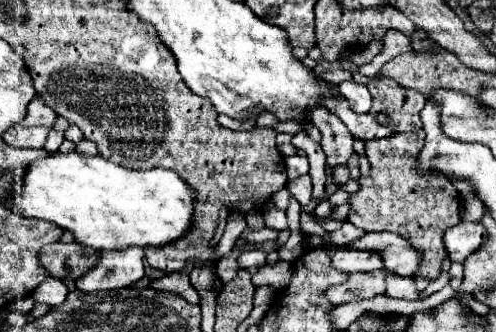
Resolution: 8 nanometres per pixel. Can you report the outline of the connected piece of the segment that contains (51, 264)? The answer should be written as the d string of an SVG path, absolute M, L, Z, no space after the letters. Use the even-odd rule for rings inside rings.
M57 241L57 243L45 245L39 257L47 273L57 279L63 279L63 277L79 279L83 271L89 271L91 267L95 267L95 263L99 263L97 251L93 251L91 247L79 245L77 241L73 243Z

